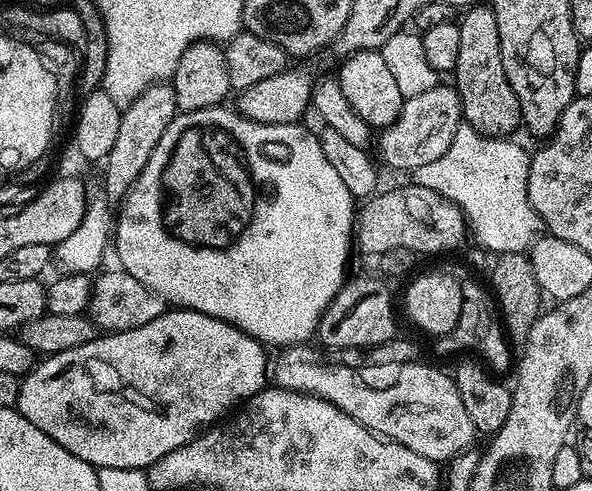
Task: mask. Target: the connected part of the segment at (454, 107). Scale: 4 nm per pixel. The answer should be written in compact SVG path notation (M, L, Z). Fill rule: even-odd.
M440 83L432 87L432 91L424 91L421 95L412 95L403 100L396 121L377 134L377 156L380 161L382 156L383 166L391 165L394 169L413 171L416 167L424 167L424 163L433 163L440 159L440 155L444 155L444 151L448 151L452 138L456 136L456 127L463 123L457 88L450 83Z

